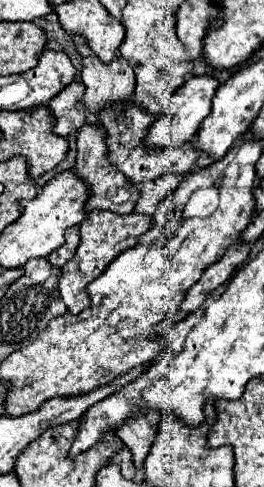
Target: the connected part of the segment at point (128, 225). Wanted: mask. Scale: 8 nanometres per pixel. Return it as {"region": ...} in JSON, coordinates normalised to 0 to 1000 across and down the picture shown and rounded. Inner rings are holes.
{"region":[[[356,429],[333,437],[333,446],[303,458],[303,503],[288,511],[288,524],[235,548],[235,573],[227,573],[227,610],[250,622],[258,639],[311,639],[326,630],[326,618],[303,610],[341,577],[356,577],[417,540],[432,528],[447,528],[462,515],[492,511],[523,495],[523,478],[545,478],[553,466],[568,466],[568,446],[538,446],[523,437],[492,441],[447,441],[424,433]]]}

